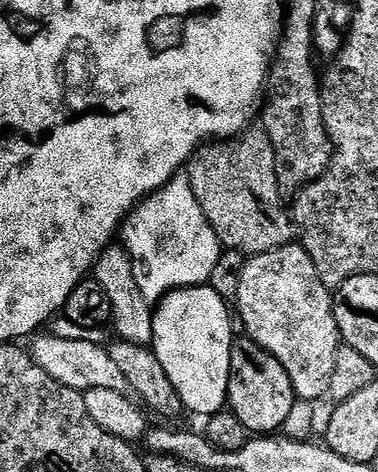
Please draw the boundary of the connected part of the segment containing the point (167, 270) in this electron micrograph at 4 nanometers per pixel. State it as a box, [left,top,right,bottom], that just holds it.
[119,182,221,302]

